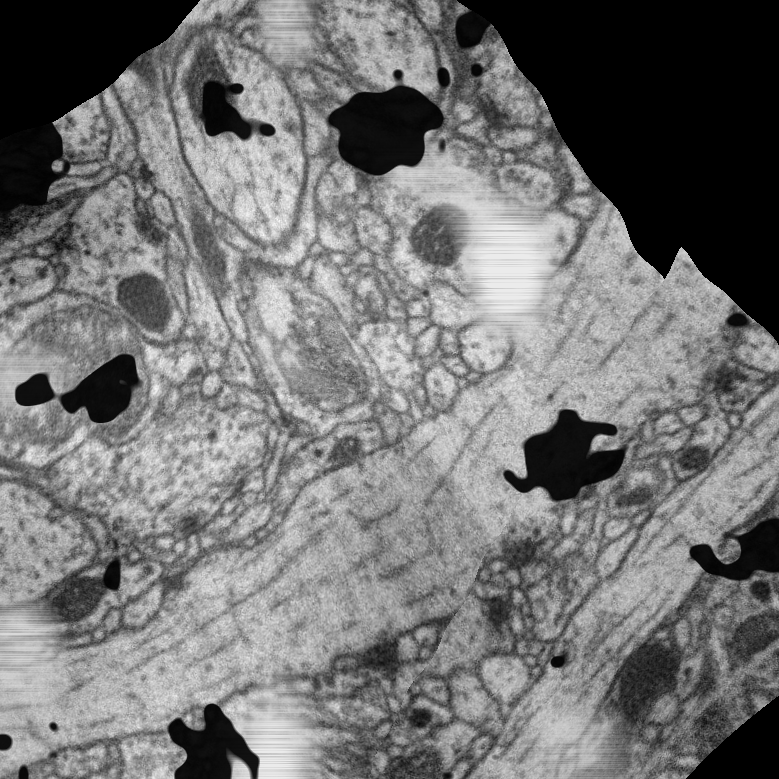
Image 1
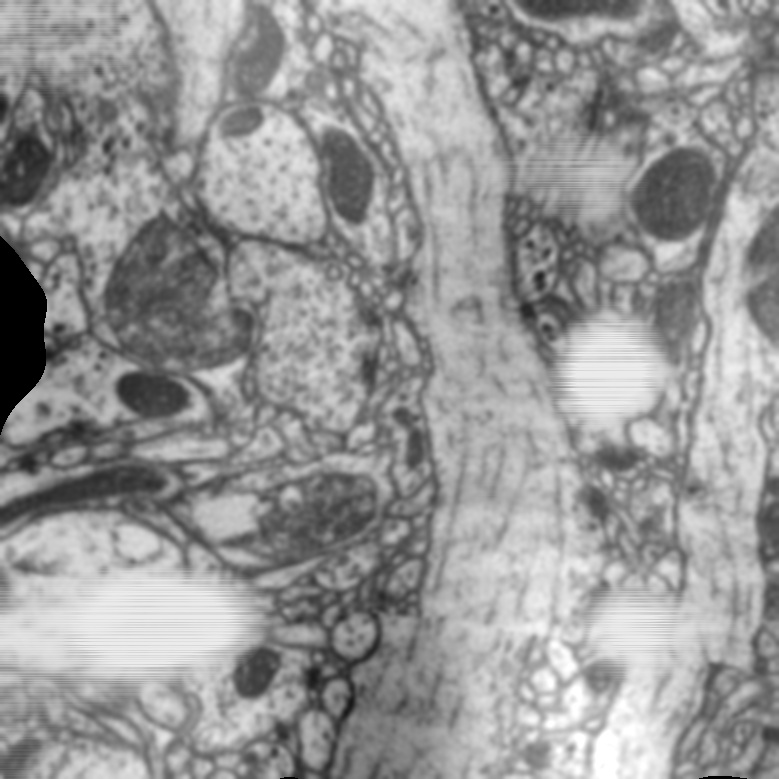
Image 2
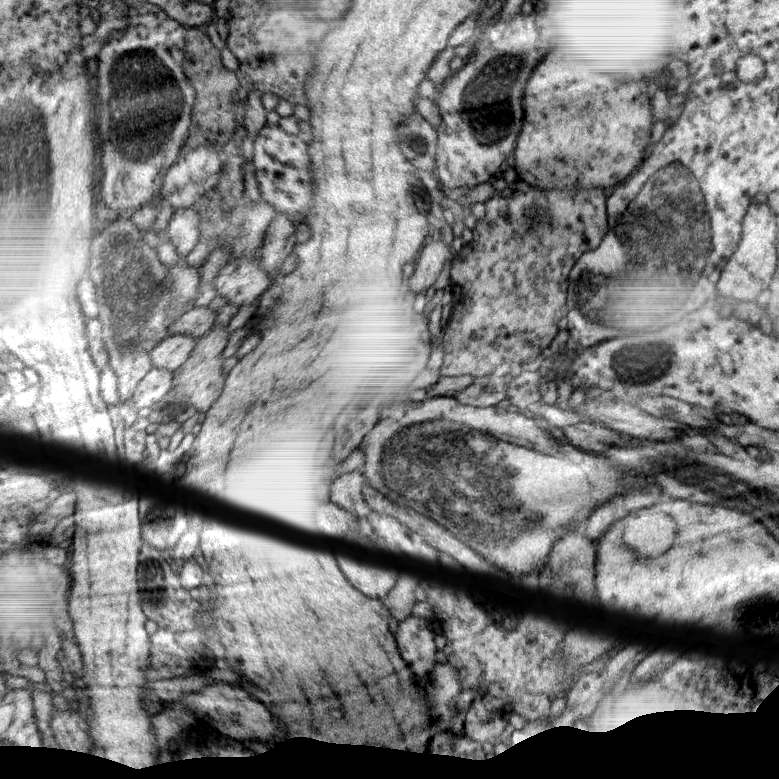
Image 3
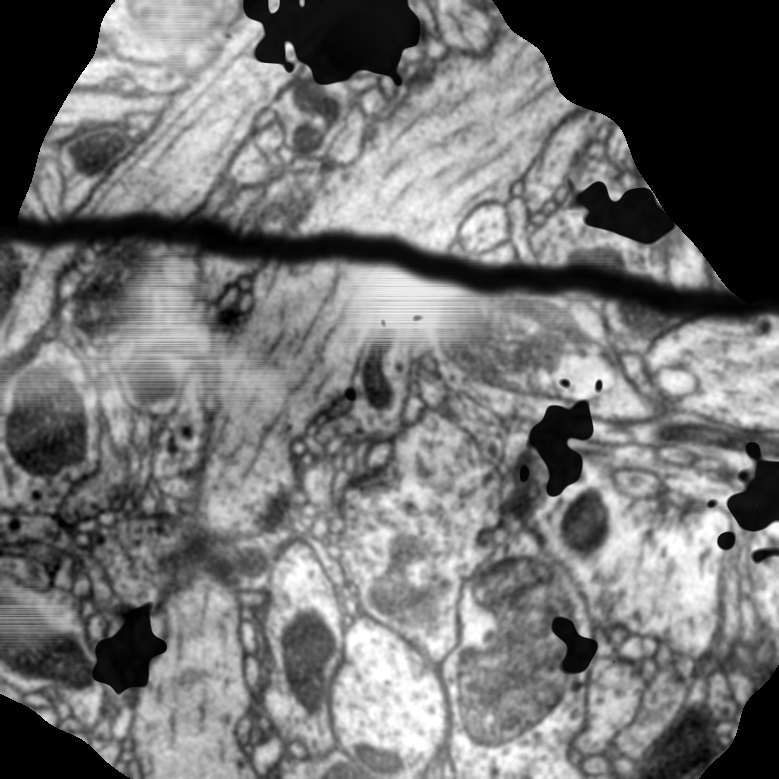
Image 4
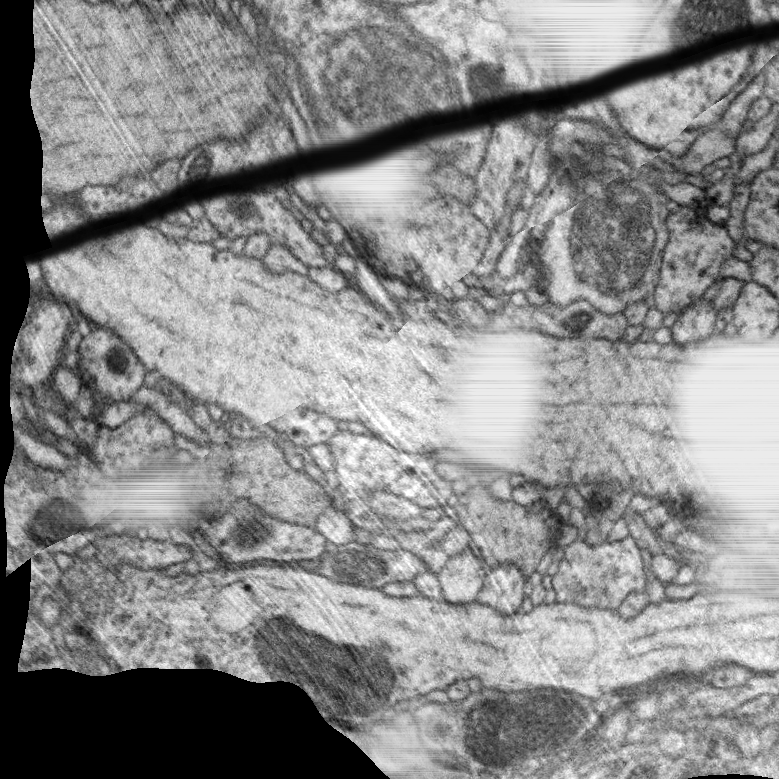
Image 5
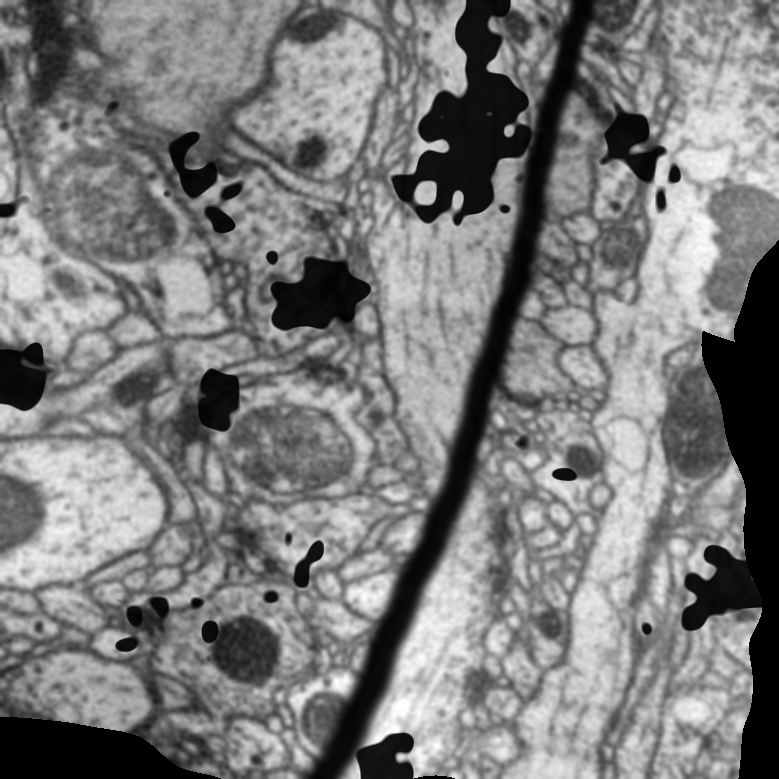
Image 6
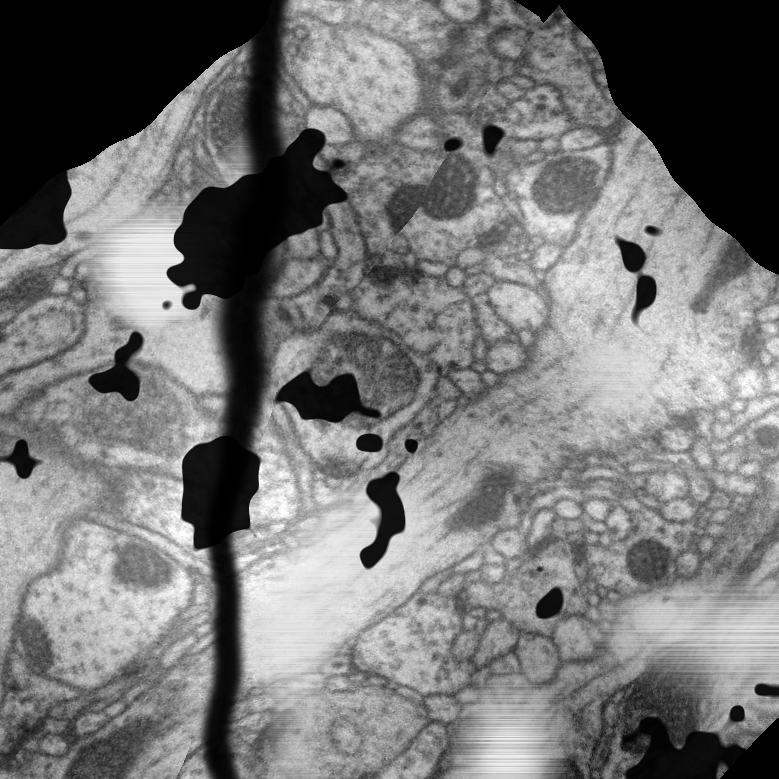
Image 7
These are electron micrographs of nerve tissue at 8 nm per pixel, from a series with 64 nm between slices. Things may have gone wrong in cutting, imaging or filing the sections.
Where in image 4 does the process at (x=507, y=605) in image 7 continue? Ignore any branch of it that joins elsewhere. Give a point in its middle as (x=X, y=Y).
(x=225, y=266)

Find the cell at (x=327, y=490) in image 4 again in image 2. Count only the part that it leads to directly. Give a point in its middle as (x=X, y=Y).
(x=407, y=345)

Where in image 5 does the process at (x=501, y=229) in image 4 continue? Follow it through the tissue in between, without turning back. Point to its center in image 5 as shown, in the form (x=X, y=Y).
(x=757, y=310)

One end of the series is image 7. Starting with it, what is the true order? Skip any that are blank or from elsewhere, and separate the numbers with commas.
7, 6, 5, 1, 2, 3, 4

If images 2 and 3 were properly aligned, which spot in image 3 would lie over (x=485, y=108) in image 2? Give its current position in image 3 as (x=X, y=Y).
(x=332, y=28)

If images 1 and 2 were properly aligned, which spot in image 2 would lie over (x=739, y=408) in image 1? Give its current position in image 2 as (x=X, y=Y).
(x=580, y=738)

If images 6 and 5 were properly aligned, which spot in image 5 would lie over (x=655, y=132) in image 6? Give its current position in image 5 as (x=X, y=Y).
(x=214, y=562)

